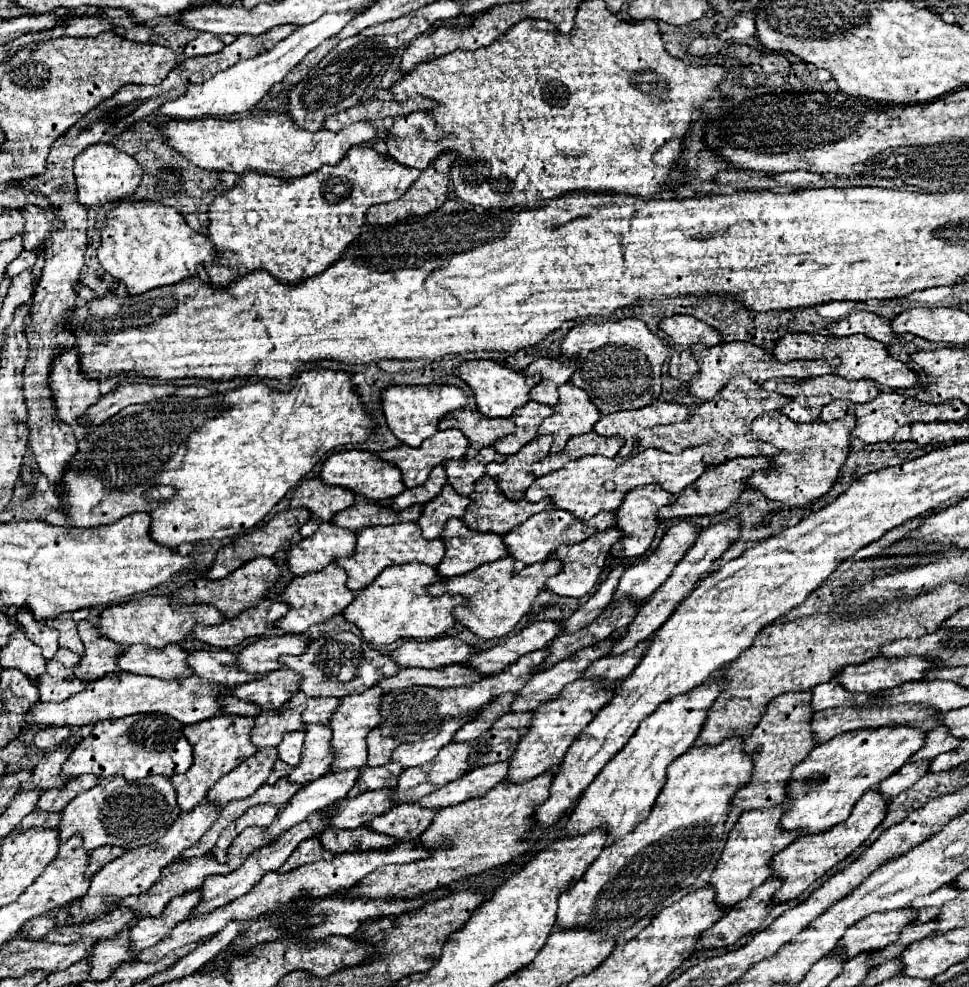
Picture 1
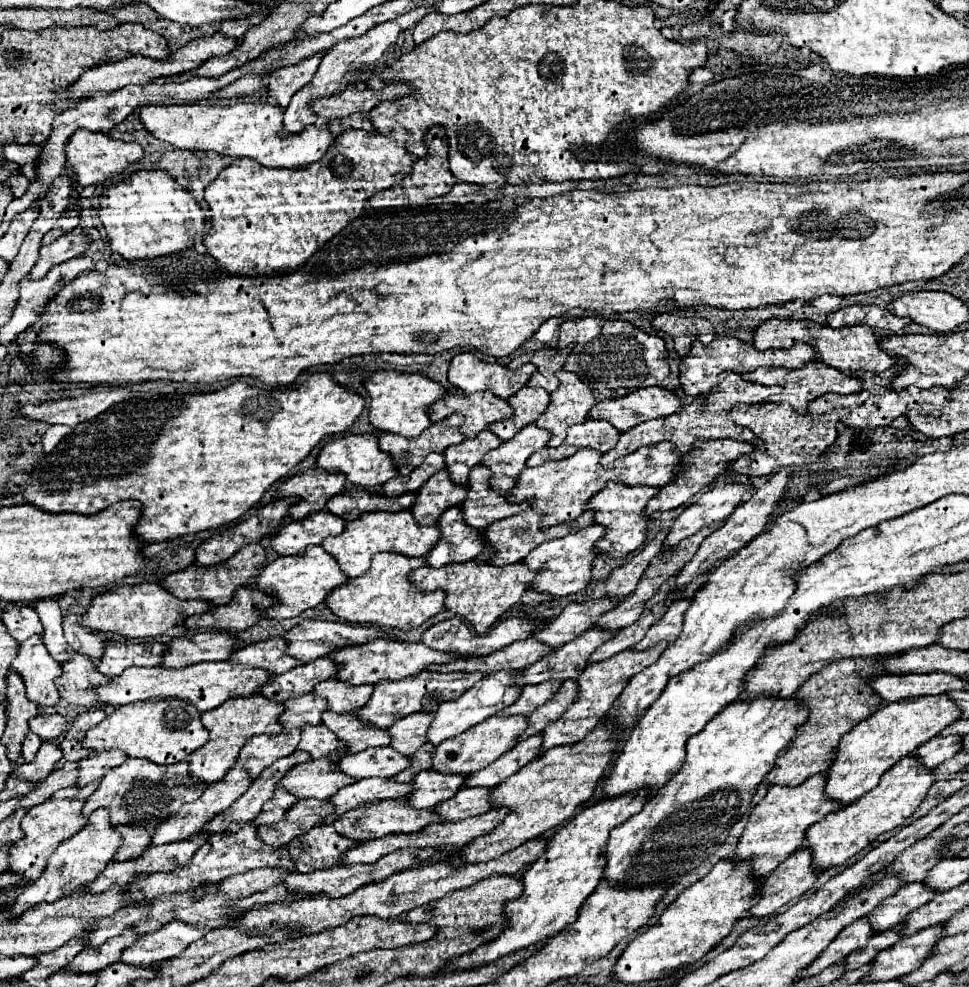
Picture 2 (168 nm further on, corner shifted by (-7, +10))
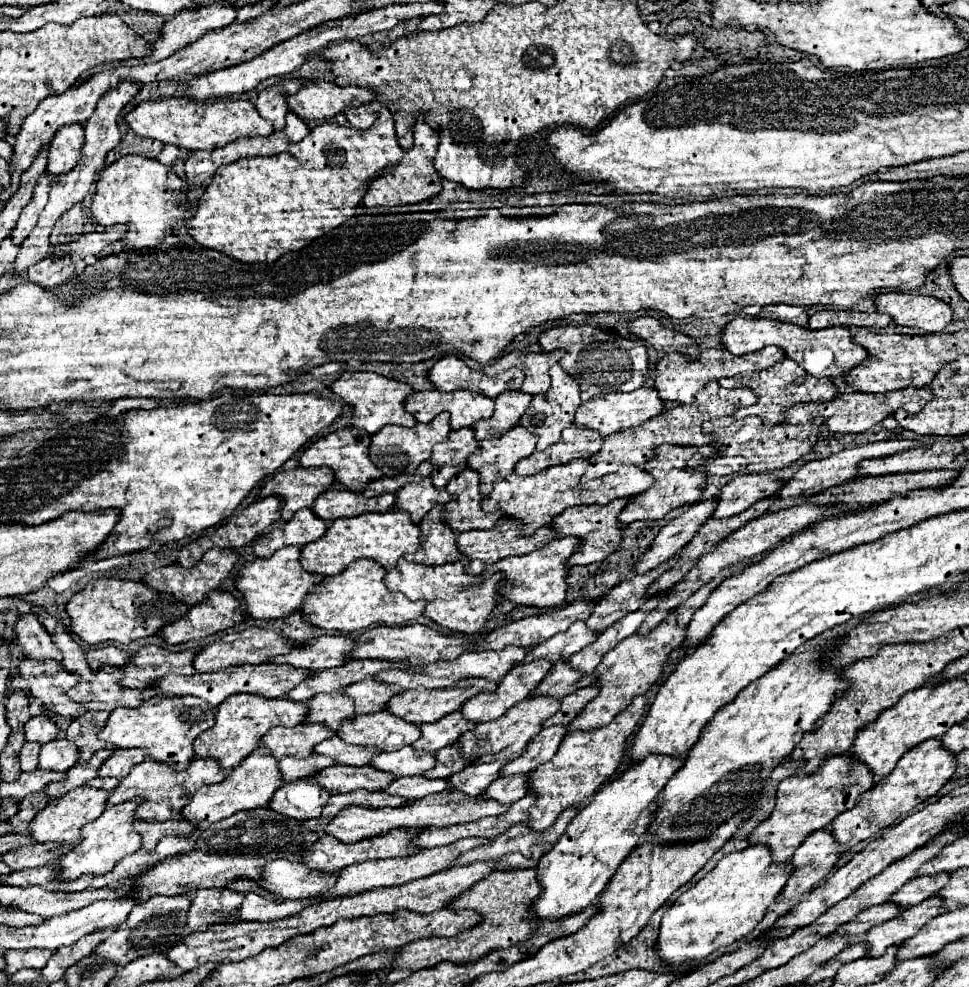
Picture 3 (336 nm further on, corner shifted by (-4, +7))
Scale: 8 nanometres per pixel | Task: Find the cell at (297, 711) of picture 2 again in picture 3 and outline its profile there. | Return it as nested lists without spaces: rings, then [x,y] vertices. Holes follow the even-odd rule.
[[[332,692],[328,696],[324,696],[324,694],[314,696],[308,700],[308,708],[310,708],[310,714],[304,722],[326,724],[334,730],[338,730],[344,720],[356,718],[352,700],[348,700],[348,696],[344,696],[342,692]]]

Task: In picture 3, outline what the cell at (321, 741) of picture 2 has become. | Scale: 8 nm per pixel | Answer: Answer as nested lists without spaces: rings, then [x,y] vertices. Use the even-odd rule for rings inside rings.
[[[332,736],[324,742],[320,742],[314,748],[316,754],[332,756],[338,764],[348,764],[348,766],[368,766],[372,762],[372,756],[380,754],[378,748],[372,746],[352,746],[340,740],[338,736]]]

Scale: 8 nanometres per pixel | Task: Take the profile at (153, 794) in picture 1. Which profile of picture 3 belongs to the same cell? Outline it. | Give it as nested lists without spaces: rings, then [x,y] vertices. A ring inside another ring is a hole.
[[[198,758],[184,770],[174,770],[172,766],[160,764],[158,760],[146,760],[146,762],[138,764],[136,768],[132,768],[132,772],[126,778],[122,778],[120,786],[110,794],[108,806],[114,806],[118,802],[124,802],[124,800],[130,800],[134,796],[140,796],[140,798],[144,798],[144,802],[138,806],[136,818],[154,820],[154,822],[172,820],[172,818],[180,816],[180,808],[184,808],[184,804],[188,804],[188,800],[192,800],[192,796],[196,794],[196,790],[200,786],[216,784],[216,782],[224,780],[224,776],[226,774],[220,768],[218,760],[212,760],[212,758]]]

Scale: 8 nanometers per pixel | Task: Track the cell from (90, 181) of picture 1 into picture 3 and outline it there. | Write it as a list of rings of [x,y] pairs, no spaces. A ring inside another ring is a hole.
[[[70,124],[56,132],[54,142],[48,148],[48,172],[64,174],[70,172],[82,156],[82,126]]]

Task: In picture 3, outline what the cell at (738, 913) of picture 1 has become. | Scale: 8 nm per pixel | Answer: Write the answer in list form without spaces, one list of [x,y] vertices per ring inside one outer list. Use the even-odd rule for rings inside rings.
[[[830,828],[812,832],[812,836],[804,840],[804,844],[794,852],[790,860],[794,864],[794,872],[780,892],[780,898],[804,898],[820,880],[824,880],[832,872],[842,852],[844,848],[840,848],[836,840],[832,840]]]

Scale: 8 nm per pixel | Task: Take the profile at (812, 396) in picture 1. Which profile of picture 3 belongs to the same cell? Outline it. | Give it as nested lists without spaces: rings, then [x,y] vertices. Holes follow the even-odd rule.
[[[784,358],[780,364],[760,370],[760,372],[748,372],[748,374],[738,374],[732,378],[720,378],[718,380],[720,386],[726,388],[750,388],[756,396],[758,402],[750,408],[742,408],[742,412],[736,412],[736,418],[744,418],[744,416],[764,416],[766,424],[780,424],[782,422],[782,414],[786,408],[798,404],[798,402],[828,402],[836,396],[836,388],[828,378],[814,378],[810,374],[806,374],[794,360]]]

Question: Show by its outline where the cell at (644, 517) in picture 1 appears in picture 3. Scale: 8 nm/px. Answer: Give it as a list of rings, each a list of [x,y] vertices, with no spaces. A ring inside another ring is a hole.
[[[618,498],[618,500],[612,500],[606,506],[596,506],[596,504],[592,504],[592,506],[572,506],[572,508],[566,508],[560,516],[556,516],[556,520],[552,520],[552,524],[548,524],[560,538],[574,536],[574,538],[580,540],[580,546],[576,548],[576,552],[568,560],[570,566],[600,562],[600,560],[608,558],[618,548],[618,544],[622,540],[622,528],[618,524],[618,514],[626,506],[626,502],[628,502],[628,498]]]

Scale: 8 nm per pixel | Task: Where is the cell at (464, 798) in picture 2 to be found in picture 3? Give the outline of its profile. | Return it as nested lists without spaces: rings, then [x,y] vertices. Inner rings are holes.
[[[502,776],[498,780],[492,782],[492,786],[488,786],[488,790],[484,792],[486,796],[494,798],[496,802],[502,804],[514,804],[516,800],[524,798],[530,790],[530,776]]]

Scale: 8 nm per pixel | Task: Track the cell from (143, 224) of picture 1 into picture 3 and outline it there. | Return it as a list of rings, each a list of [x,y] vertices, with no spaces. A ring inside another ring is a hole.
[[[124,156],[102,170],[90,210],[98,224],[128,224],[130,230],[122,239],[126,246],[150,248],[160,244],[164,236],[174,232],[174,224],[184,218],[192,208],[188,208],[186,204],[184,182],[170,166],[162,166],[154,158]]]

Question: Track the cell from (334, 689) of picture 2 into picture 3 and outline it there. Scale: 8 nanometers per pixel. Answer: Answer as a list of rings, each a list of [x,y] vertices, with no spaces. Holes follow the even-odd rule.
[[[368,678],[344,688],[342,692],[354,700],[356,714],[372,714],[386,710],[390,698],[404,692],[404,688],[396,688],[396,684],[384,684],[376,678]]]

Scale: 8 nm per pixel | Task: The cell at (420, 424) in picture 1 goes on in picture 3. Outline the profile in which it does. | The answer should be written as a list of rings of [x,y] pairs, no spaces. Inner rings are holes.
[[[344,372],[336,382],[332,382],[330,390],[352,406],[352,426],[366,430],[368,434],[378,432],[386,424],[398,426],[416,424],[416,420],[408,412],[404,412],[404,400],[408,394],[412,394],[412,388],[392,378],[374,372]]]

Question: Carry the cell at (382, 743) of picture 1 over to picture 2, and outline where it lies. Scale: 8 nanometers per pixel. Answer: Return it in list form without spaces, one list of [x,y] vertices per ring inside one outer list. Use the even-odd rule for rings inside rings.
[[[411,713],[407,717],[399,717],[387,731],[391,737],[391,747],[397,753],[405,753],[405,755],[413,755],[425,741],[425,733],[427,727],[431,725],[433,715],[425,715],[425,713]]]

